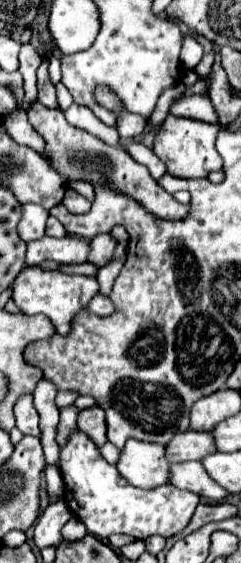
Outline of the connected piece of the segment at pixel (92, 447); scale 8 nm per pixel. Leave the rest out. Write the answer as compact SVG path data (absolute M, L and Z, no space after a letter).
M79 429L71 431L67 443L59 451L57 463L63 483L65 483L65 501L71 507L73 515L81 519L91 535L99 535L99 539L107 539L111 533L125 533L135 539L145 539L151 535L171 537L181 533L195 507L199 505L199 495L177 489L173 485L157 487L153 491L137 489L123 475L119 475L117 467L109 465L97 445Z

